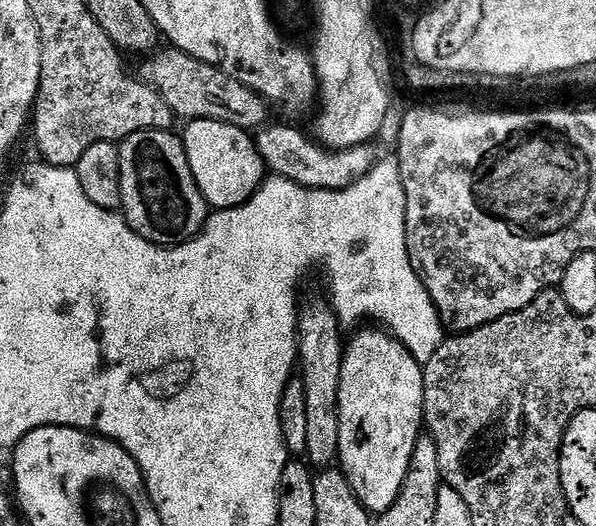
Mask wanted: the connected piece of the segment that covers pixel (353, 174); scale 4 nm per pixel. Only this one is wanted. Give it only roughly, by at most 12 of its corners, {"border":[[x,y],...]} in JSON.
{"border":[[299,125],[255,135],[265,167],[308,190],[345,190],[375,145],[329,152]]}

